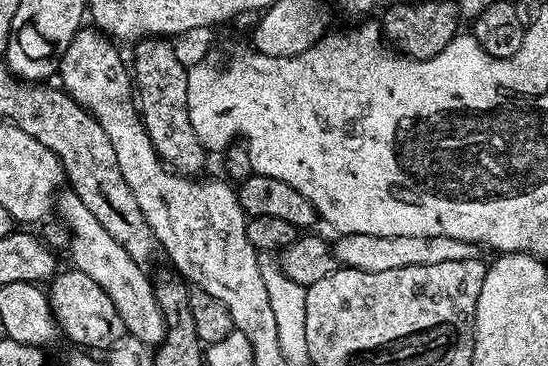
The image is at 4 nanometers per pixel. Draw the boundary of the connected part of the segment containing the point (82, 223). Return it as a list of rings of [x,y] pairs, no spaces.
[[[73,192],[59,193],[56,199],[56,214],[62,217],[66,230],[70,233],[70,258],[73,269],[85,272],[91,280],[96,280],[104,292],[108,292],[112,304],[116,304],[116,312],[120,312],[120,320],[124,320],[126,334],[136,340],[144,340],[151,348],[156,348],[164,340],[166,325],[160,312],[160,304],[156,304],[154,282],[146,275],[147,271],[112,236],[100,225],[100,220],[92,216],[92,212]]]

